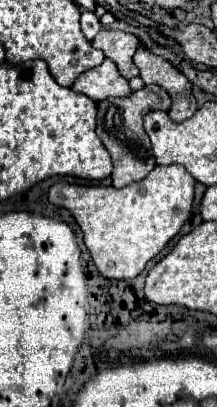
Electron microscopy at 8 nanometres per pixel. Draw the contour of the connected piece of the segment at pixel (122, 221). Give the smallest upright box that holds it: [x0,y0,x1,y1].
[49,166,195,280]

